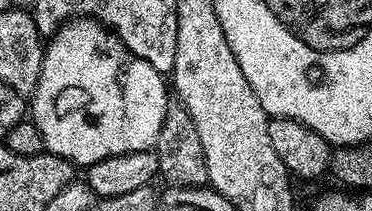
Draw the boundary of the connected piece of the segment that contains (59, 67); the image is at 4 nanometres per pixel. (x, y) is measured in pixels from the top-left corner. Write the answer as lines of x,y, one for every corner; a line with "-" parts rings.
74,17
68,23
62,23
61,28
44,44
44,48
45,56
43,65
39,69
39,81
31,96
31,121
39,129
39,133
43,133
45,151
48,154
58,155
78,168
87,169
91,165
95,165
95,161
103,161
103,157
115,157
156,148
159,129
163,129
163,117
171,102
171,91
167,86
166,76
162,72
156,71
147,61
132,55
127,49
127,45
123,45
123,41
116,33
92,17

